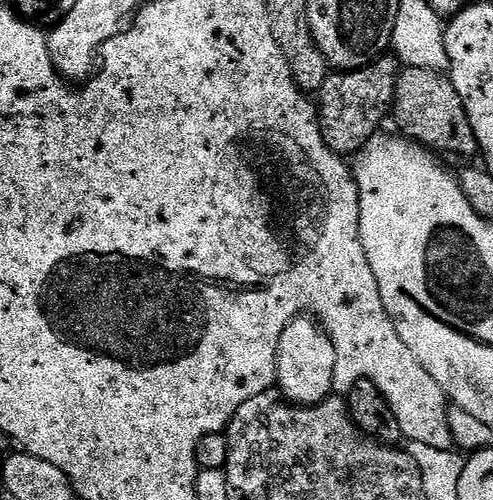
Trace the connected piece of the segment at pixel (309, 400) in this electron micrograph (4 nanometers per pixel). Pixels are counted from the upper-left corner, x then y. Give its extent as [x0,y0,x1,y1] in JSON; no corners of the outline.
[277,318,339,406]

